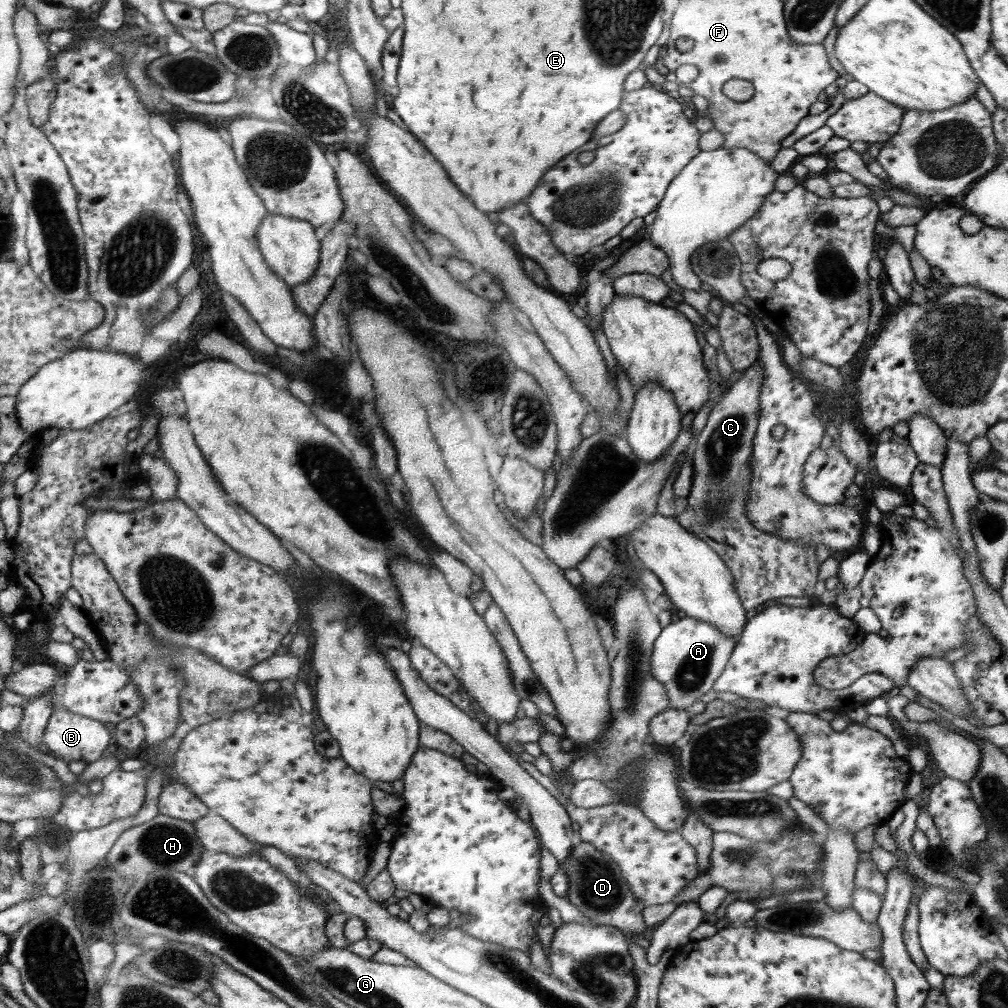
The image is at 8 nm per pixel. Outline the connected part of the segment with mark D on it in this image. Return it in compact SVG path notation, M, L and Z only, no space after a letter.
M577 841L570 851L568 860L564 862L562 871L568 877L568 902L594 925L616 927L623 932L623 935L642 935L647 928L643 917L645 904L636 900L618 864L610 855L594 848L594 844L590 842Z

